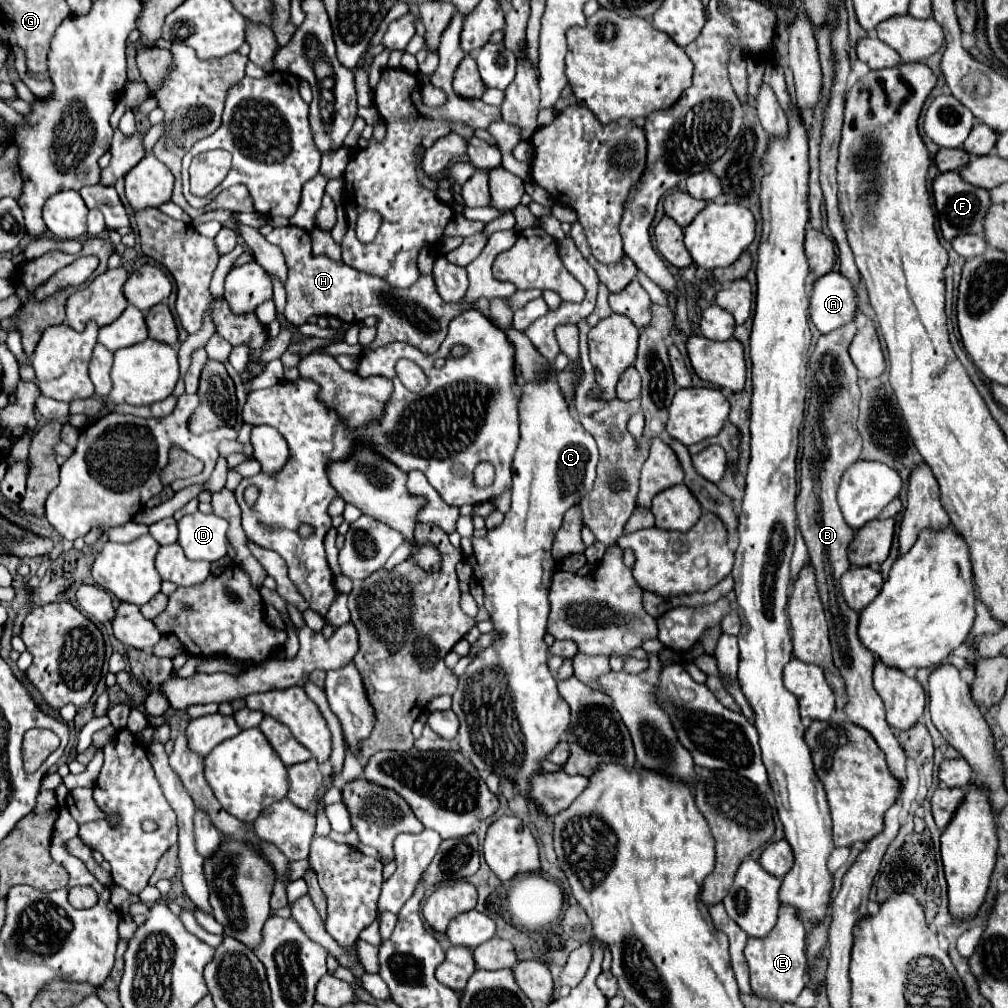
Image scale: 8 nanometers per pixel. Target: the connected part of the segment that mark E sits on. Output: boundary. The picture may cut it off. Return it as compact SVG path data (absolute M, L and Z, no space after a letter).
M781 905L779 919L775 929L765 937L749 937L745 945L745 959L751 971L751 987L757 997L779 1001L779 1003L795 1003L799 993L805 987L807 975L807 955L805 955L805 925L801 917L797 917L797 909L793 905Z

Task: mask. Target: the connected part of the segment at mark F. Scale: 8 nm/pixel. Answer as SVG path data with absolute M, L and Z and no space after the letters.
M957 171L949 173L939 173L933 179L933 197L935 197L935 207L939 213L939 227L943 231L945 241L953 241L959 235L969 235L969 233L983 233L983 219L985 213L991 207L991 197L987 189L969 185L959 177Z

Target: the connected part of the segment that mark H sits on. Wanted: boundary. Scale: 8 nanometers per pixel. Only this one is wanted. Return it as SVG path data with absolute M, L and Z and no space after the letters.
M293 225L273 229L267 235L267 241L277 245L287 261L289 279L285 285L287 289L285 319L295 327L307 323L311 315L337 313L333 317L346 323L358 322L365 317L377 317L381 319L377 323L377 337L365 349L377 349L385 343L403 341L421 349L423 353L433 353L439 349L439 341L445 339L449 321L453 321L463 311L475 307L473 301L463 301L457 305L445 303L435 291L431 275L421 275L419 281L409 289L393 289L387 281L359 273L349 265L339 265L331 261L327 255L313 257L309 233Z

